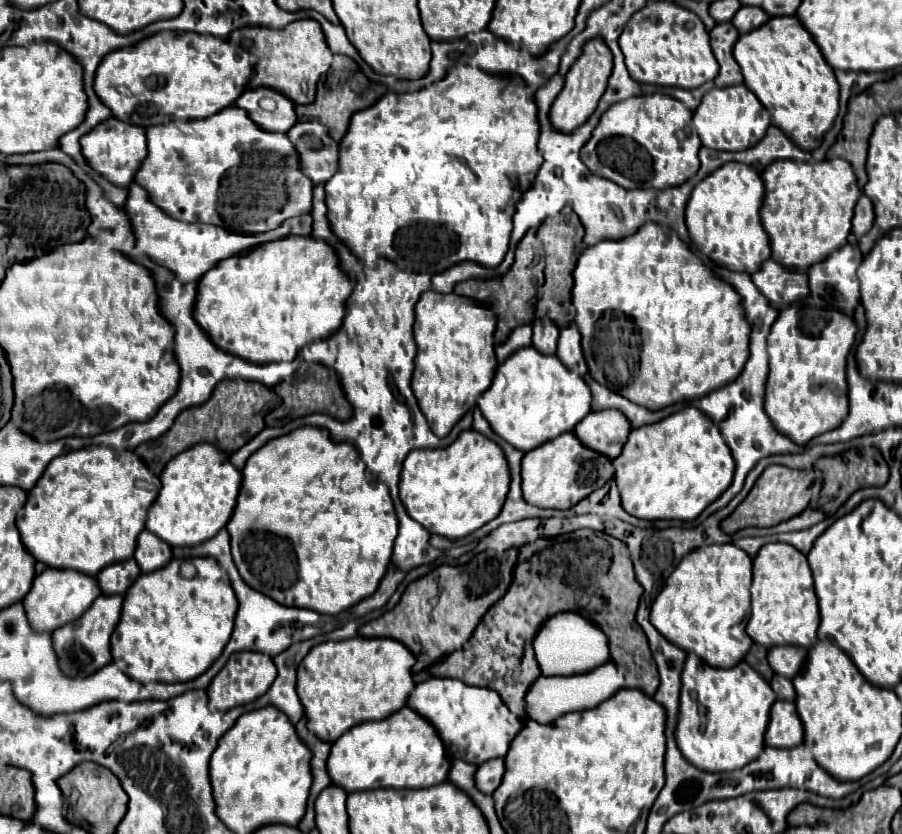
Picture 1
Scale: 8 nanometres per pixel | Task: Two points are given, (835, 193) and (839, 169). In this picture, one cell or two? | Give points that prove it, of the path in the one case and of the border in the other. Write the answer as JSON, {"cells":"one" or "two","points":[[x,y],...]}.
{"cells":"one","points":[[842,182]]}

